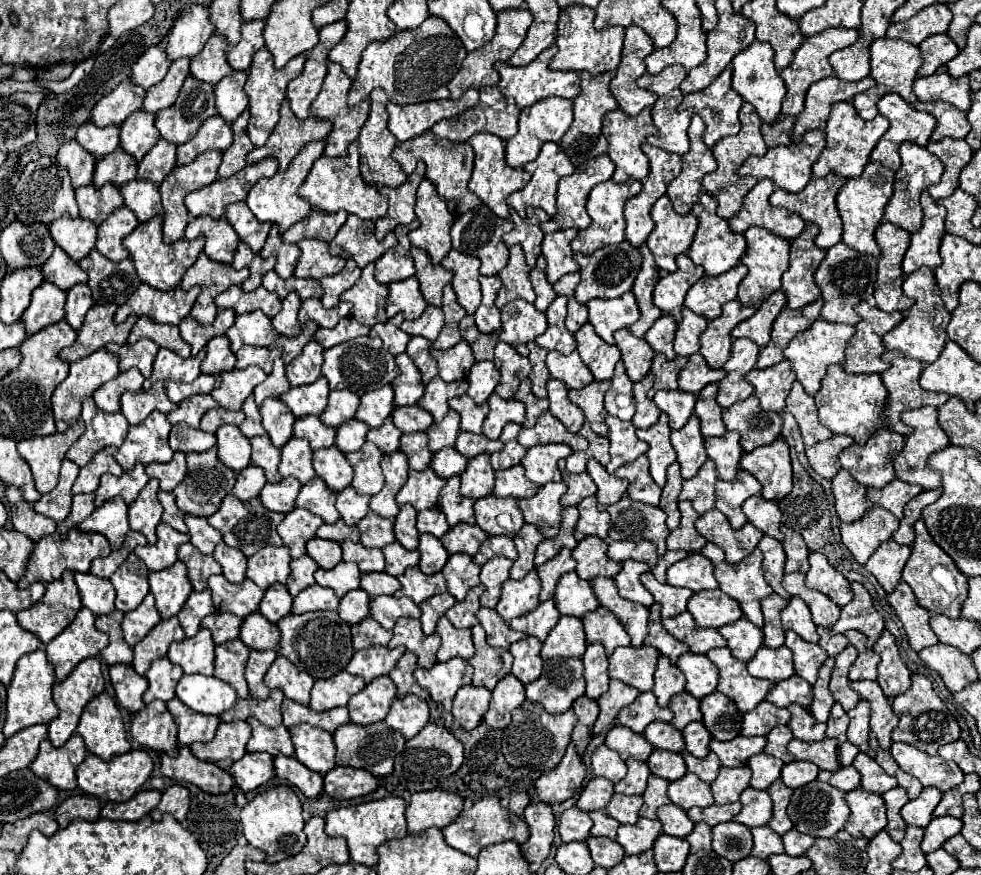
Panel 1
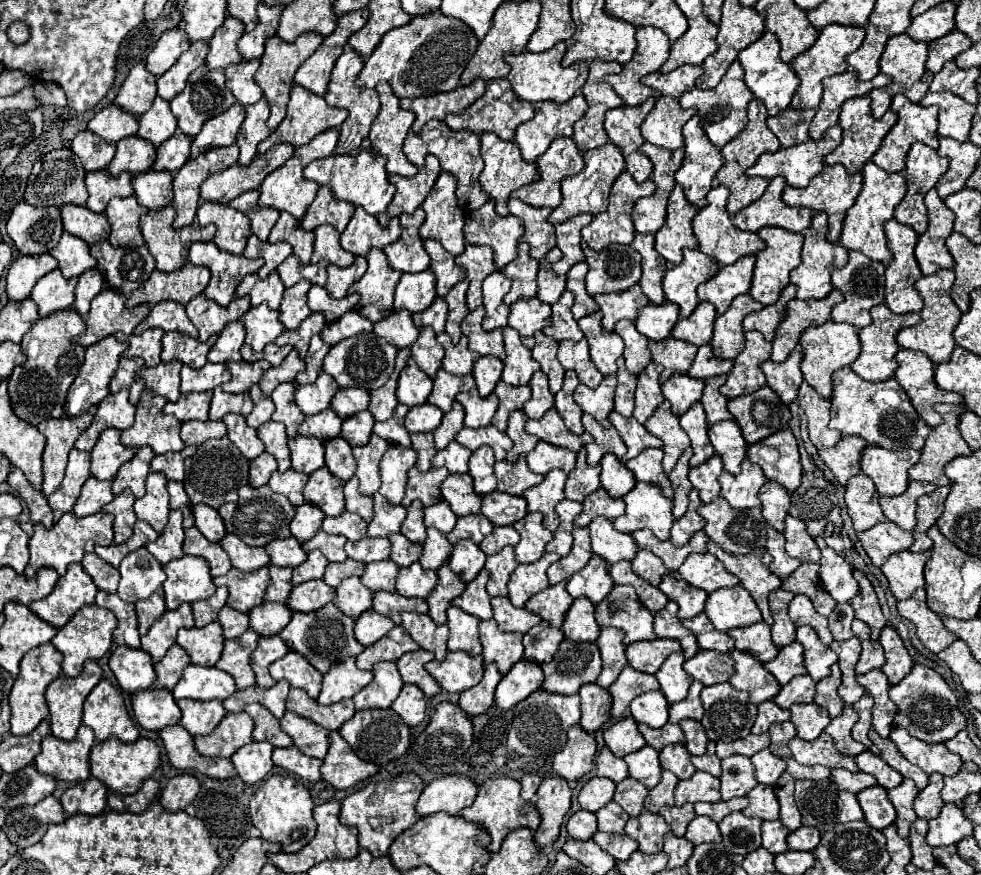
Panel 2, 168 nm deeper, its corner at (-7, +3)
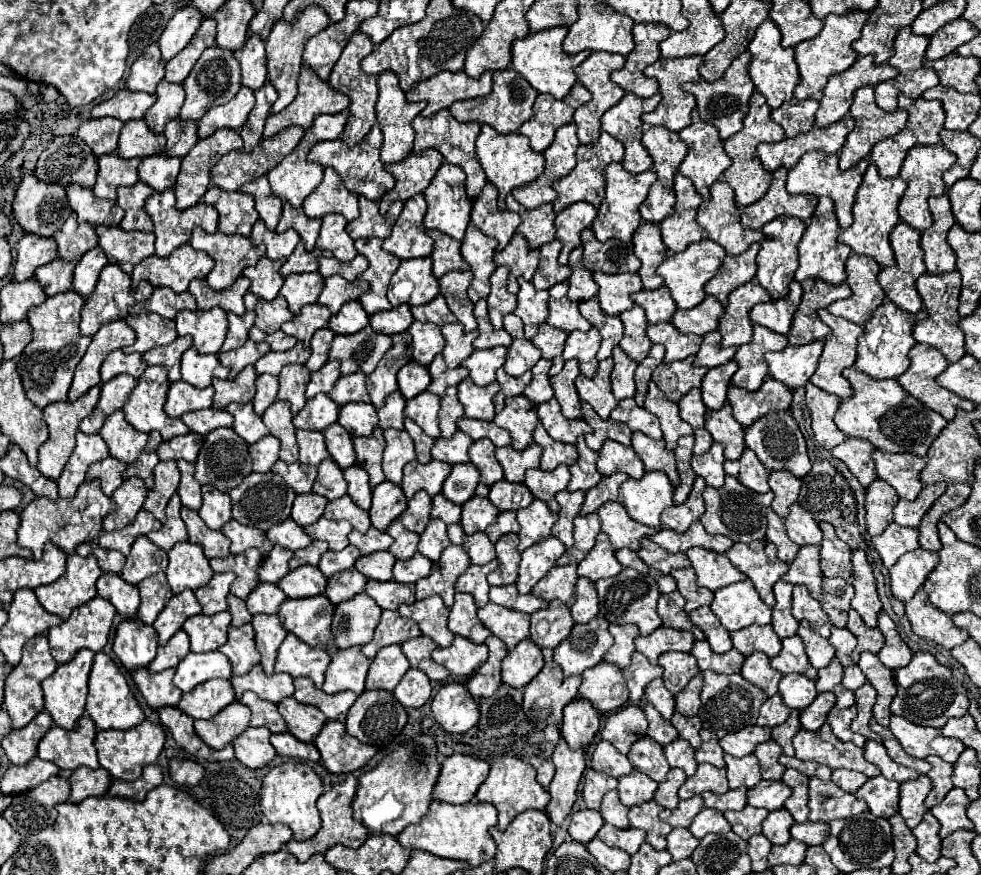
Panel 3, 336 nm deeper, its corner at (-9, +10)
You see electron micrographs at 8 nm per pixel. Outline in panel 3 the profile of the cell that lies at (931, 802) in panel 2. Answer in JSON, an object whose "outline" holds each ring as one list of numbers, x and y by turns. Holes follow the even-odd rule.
{"outline":[[928,756,926,762,932,766,926,776,928,776,928,778,932,780,932,784,934,784,932,792,930,792,928,798,926,798,926,808,930,810,930,808,934,808,936,804,940,804,940,802,944,800,944,796,954,788,952,778,950,778,954,766,952,766,950,762,944,762,944,760,938,758,938,756]]}

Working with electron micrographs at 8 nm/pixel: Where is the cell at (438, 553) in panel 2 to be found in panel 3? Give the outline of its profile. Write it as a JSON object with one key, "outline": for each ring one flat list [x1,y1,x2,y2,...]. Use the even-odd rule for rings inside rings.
{"outline":[[430,520,430,524,426,526,426,530,420,534,420,544,418,544,418,552,426,558,430,558,432,562,438,562,442,550,450,544,448,536,446,536,446,524,442,524,440,520]]}

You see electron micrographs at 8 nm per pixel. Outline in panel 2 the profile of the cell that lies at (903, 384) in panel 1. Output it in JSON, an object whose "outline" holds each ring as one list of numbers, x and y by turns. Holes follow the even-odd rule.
{"outline":[[900,349,896,353,896,361,898,369,894,373,894,379,904,387,916,413,926,421,928,427,936,427,942,421,934,411,936,403,962,403,962,395,940,391,936,387,934,363,928,359,928,355,920,351]]}

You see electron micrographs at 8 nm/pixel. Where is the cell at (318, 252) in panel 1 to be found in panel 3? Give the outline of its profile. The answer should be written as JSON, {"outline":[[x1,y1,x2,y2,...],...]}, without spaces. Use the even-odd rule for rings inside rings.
{"outline":[[326,214,322,218,322,230,316,240,318,248,328,248,334,252,334,258,340,262,352,262,358,254,354,248,352,238,346,234,348,220,342,214]]}

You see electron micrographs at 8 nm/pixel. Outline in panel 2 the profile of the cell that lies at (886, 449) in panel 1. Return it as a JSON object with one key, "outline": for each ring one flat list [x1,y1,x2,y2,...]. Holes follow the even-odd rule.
{"outline":[[864,447,860,469,868,475,880,495,902,495,908,487,908,469,920,459,916,449,892,451,884,447]]}

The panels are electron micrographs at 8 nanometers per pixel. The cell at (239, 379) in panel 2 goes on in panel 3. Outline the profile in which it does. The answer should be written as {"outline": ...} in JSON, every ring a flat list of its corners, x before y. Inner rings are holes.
{"outline":[[248,340,244,346,240,346,238,350,230,350,230,352,218,352,218,360,220,364,230,368,230,376,228,378,236,378,236,374,246,368,248,364,256,364,258,356,262,356,270,346,268,344,256,344,252,340]]}

